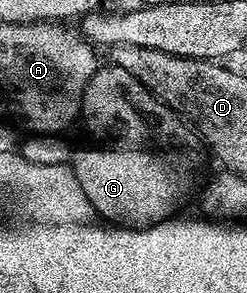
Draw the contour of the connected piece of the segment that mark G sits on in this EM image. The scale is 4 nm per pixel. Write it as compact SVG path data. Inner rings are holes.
M114 64L100 65L83 93L81 114L84 119L87 117L91 146L71 150L63 136L36 134L22 143L21 153L25 160L33 164L66 166L69 163L81 188L85 188L85 196L89 196L89 204L93 204L104 220L129 230L144 230L146 226L168 221L178 211L175 209L194 192L195 185L197 190L205 155L198 133L160 98L146 90L132 74L125 72L125 68Z

